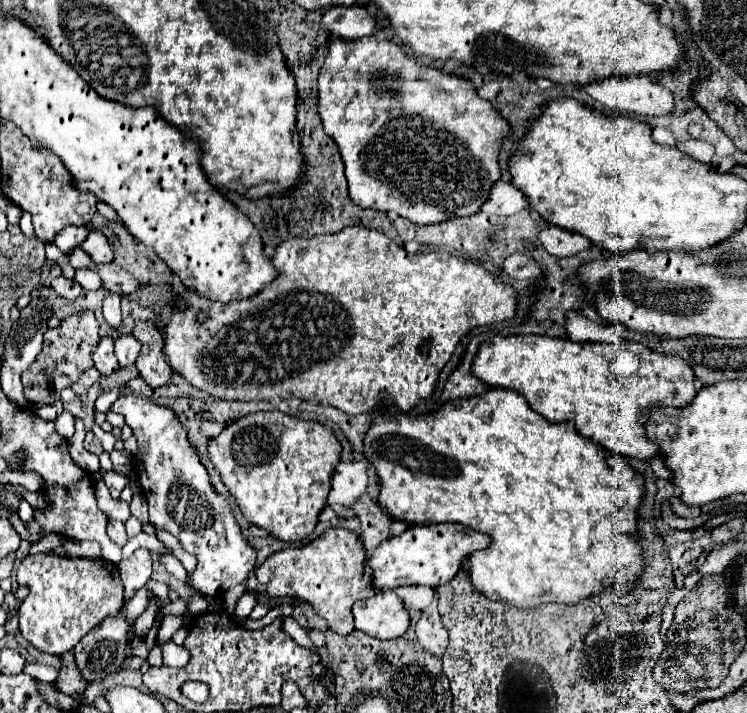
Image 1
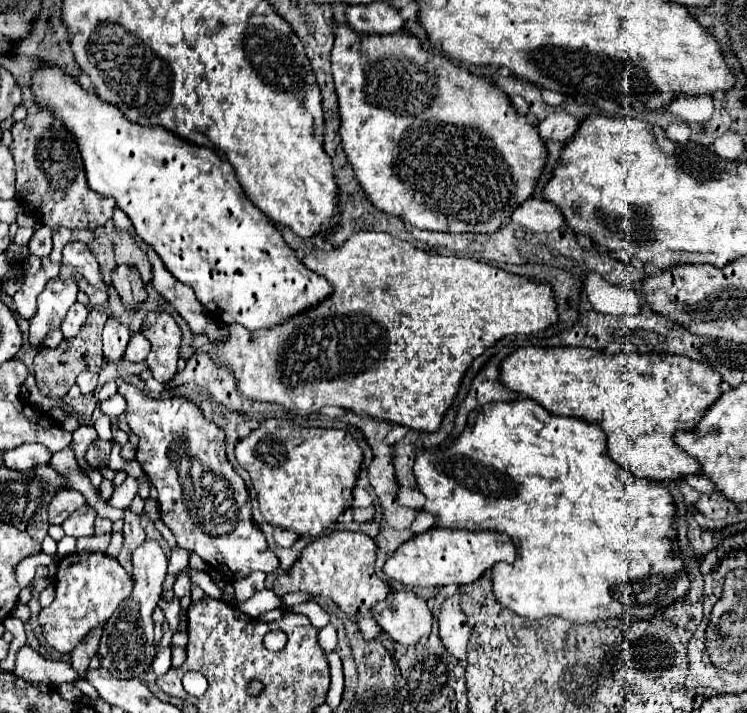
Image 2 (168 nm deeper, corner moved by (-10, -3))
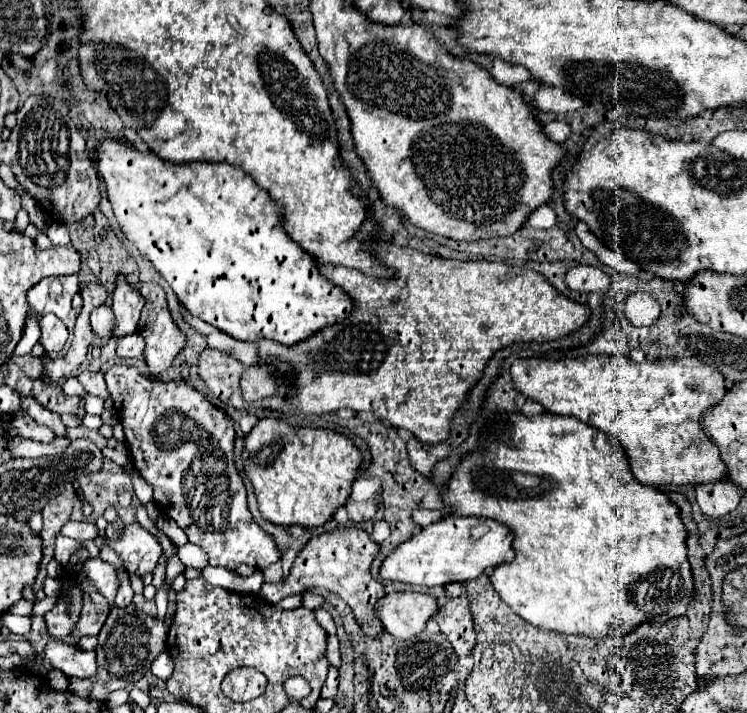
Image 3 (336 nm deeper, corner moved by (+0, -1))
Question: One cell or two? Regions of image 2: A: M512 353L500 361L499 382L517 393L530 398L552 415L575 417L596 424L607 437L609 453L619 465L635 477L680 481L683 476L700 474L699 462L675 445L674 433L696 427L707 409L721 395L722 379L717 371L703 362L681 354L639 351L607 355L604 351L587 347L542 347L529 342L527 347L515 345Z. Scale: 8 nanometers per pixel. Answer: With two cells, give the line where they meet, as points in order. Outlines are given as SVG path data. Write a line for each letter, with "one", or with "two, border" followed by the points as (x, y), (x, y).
A: one

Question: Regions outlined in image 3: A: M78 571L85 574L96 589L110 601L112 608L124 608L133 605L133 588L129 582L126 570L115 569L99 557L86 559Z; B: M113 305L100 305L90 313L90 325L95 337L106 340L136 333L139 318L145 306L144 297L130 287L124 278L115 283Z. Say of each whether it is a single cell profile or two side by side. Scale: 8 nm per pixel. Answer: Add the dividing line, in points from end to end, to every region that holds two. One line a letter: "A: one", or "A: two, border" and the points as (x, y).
A: two, border (116, 569), (119, 586), (111, 603)
B: two, border (111, 306), (114, 315), (112, 335)

